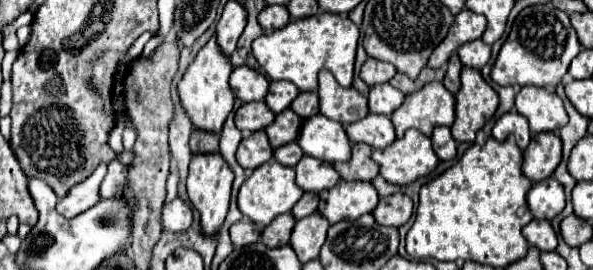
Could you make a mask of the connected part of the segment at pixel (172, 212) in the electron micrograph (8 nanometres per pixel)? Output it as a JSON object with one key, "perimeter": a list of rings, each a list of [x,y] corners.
{"perimeter":[[[175,198],[175,200],[163,204],[161,220],[163,220],[163,228],[165,230],[183,232],[183,230],[187,230],[191,226],[193,212],[191,212],[191,208],[181,198]]]}

